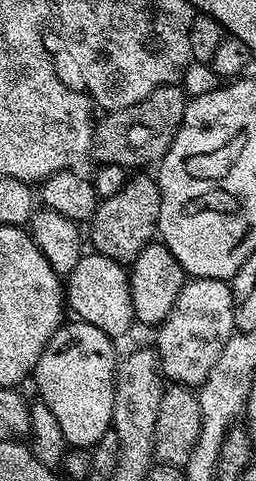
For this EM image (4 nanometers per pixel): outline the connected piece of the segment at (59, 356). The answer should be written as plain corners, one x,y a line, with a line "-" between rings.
68,320
60,329
49,338
42,356
38,360
34,371
36,386
40,389
39,401
45,402
58,419
58,425
62,428
62,436
66,436
69,447
91,448
112,425
112,409
114,408
114,392
112,387
116,380
116,367
118,365
118,353
114,347
113,339
106,336
94,324
86,324
79,320

